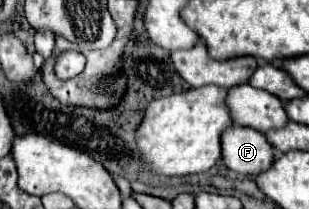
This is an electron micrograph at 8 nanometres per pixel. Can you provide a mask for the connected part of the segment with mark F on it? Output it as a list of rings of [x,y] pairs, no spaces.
[[[234,126],[222,134],[222,160],[236,174],[256,176],[272,166],[274,148],[262,132]]]

